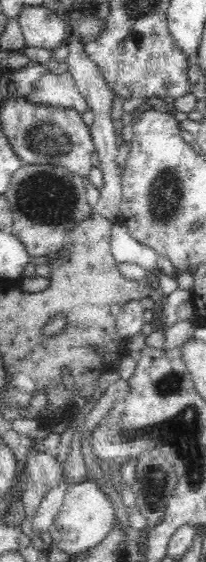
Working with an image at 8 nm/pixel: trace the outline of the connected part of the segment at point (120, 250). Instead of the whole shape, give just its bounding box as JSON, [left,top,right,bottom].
[110,221,158,273]

